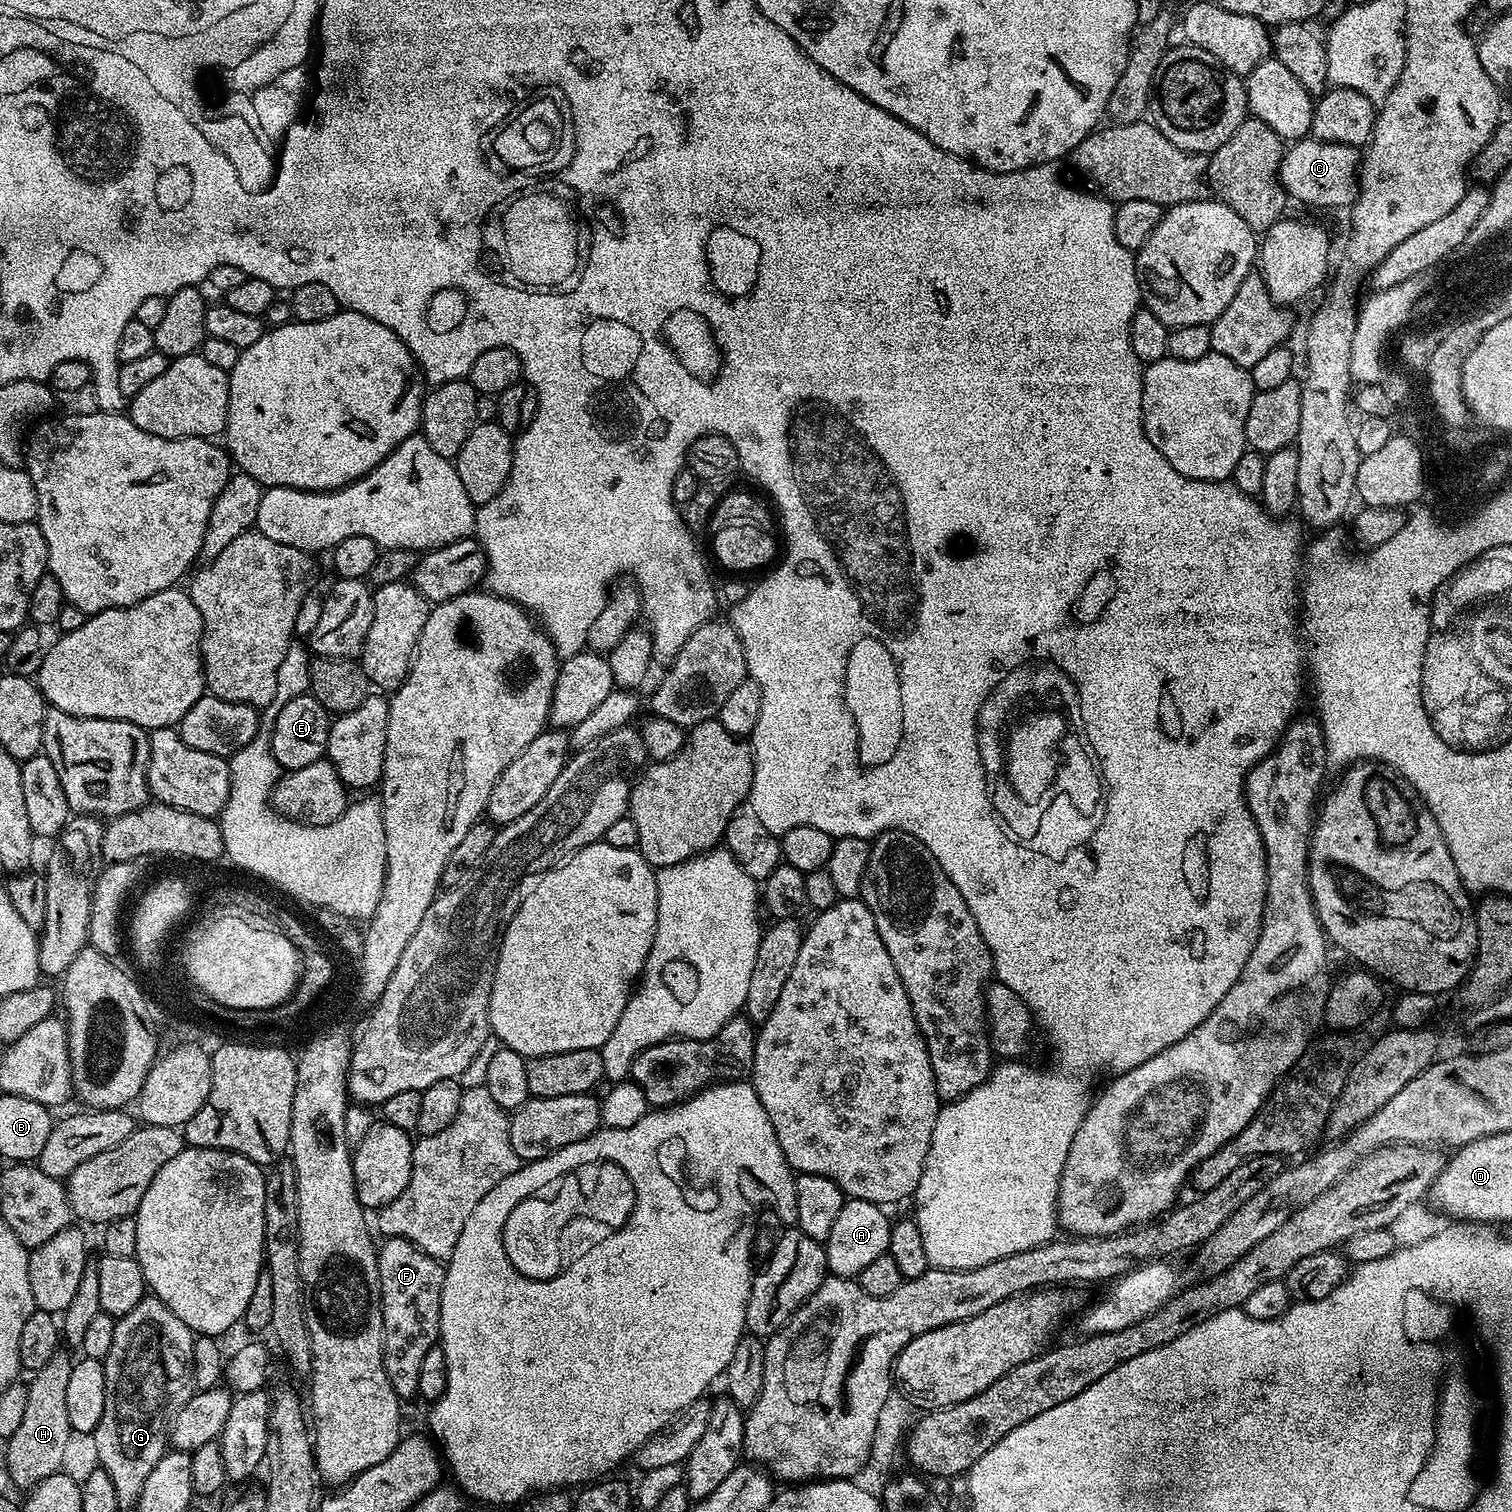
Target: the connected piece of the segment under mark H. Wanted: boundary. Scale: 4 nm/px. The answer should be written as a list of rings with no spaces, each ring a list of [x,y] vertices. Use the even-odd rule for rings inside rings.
[[[61,1350],[42,1366],[42,1370],[31,1373],[27,1381],[26,1410],[22,1413],[22,1423],[18,1430],[6,1441],[8,1448],[8,1476],[16,1488],[31,1490],[38,1486],[50,1474],[65,1467],[64,1455],[68,1452],[68,1443],[74,1439],[70,1426],[70,1414],[66,1414],[66,1386],[70,1383],[70,1370],[74,1363],[67,1351]]]

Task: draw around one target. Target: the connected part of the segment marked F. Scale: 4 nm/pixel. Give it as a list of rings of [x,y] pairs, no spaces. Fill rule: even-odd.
[[[389,1236],[383,1243],[377,1247],[376,1257],[384,1327],[384,1365],[394,1394],[408,1402],[418,1393],[418,1374],[426,1354],[437,1347],[440,1339],[445,1265],[397,1236]]]

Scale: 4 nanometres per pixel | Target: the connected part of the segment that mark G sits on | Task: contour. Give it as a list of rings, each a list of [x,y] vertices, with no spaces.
[[[146,1294],[130,1310],[130,1314],[119,1317],[114,1326],[114,1342],[110,1346],[110,1354],[104,1361],[106,1374],[106,1406],[102,1406],[102,1418],[98,1426],[90,1433],[90,1440],[96,1447],[96,1461],[99,1467],[110,1474],[110,1482],[114,1482],[114,1494],[118,1494],[121,1509],[135,1509],[138,1498],[144,1489],[146,1478],[158,1466],[164,1453],[170,1448],[170,1429],[179,1411],[186,1406],[194,1393],[192,1383],[192,1355],[196,1336],[177,1318],[174,1310],[166,1306],[158,1297]]]

